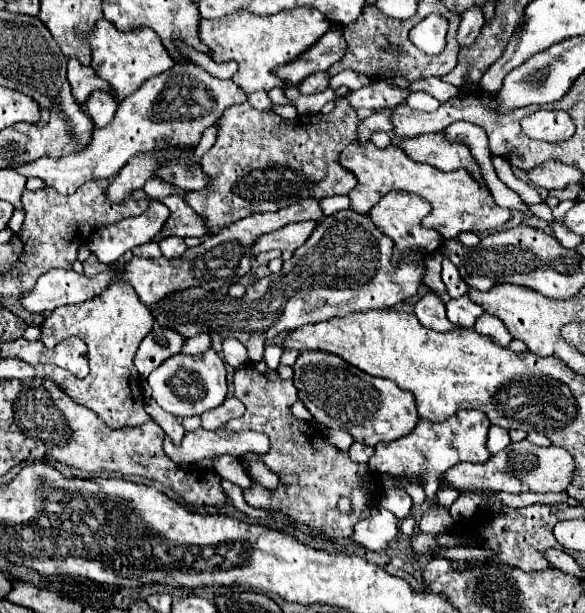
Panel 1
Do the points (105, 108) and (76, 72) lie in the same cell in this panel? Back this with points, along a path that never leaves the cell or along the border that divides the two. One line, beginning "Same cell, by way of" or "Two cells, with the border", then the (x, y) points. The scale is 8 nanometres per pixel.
Two cells, with the border (83, 105), (87, 102), (89, 95), (92, 94), (92, 92), (95, 89), (100, 89), (102, 91), (106, 91), (108, 94), (112, 94)

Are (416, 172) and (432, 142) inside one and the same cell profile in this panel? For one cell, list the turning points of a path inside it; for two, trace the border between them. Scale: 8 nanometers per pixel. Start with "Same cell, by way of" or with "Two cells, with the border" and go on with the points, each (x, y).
Two cells, with the border (398, 145), (407, 154), (407, 157), (410, 157), (413, 161), (426, 163), (446, 172), (456, 171), (460, 168), (467, 169), (480, 184), (484, 184)

